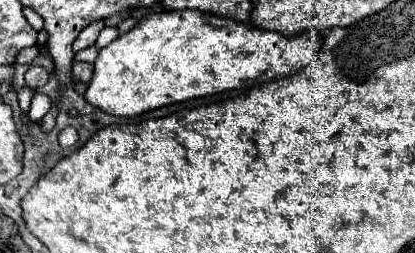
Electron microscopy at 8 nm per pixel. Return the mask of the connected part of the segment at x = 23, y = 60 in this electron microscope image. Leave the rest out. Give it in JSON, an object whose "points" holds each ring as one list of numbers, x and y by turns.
{"points":[[33,45,33,47,27,47,27,49,21,49,19,55,17,55,17,63,21,65,31,65,33,59,39,55,39,45]]}

